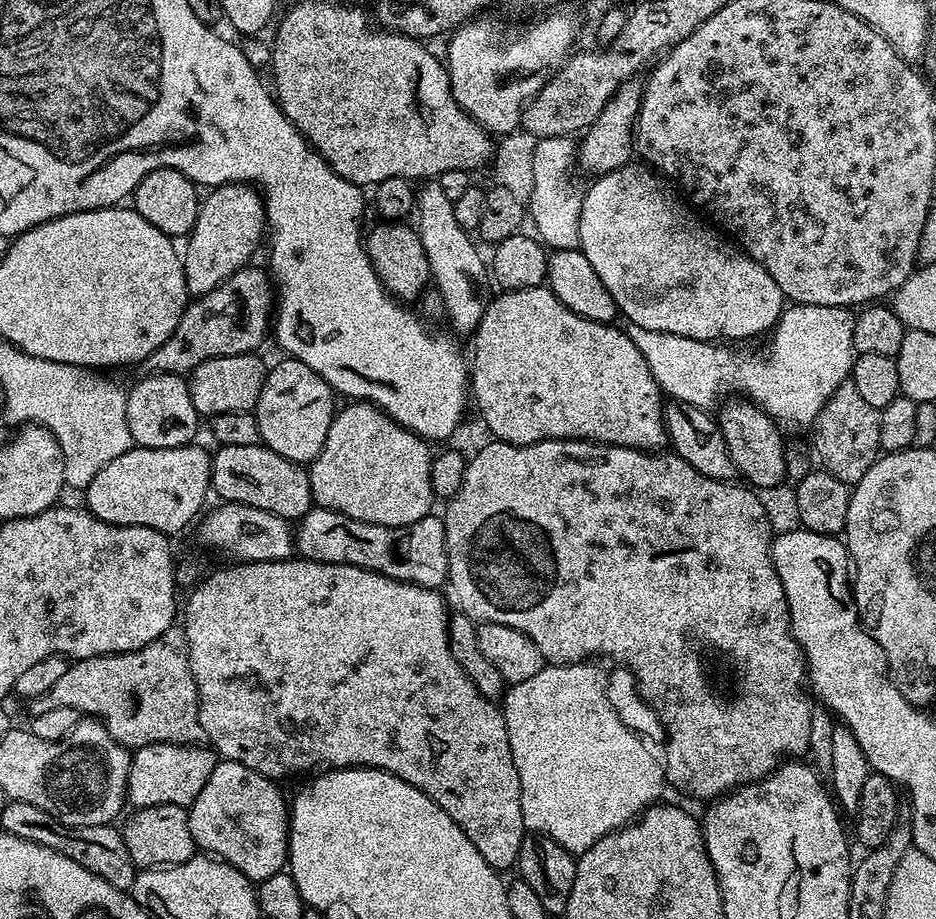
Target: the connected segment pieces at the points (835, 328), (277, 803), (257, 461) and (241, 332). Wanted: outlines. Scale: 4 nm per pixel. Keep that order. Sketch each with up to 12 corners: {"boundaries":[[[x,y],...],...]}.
{"boundaries":[[[789,305],[761,352],[627,329],[665,397],[743,394],[812,426],[857,355],[849,308]],[[217,759],[188,808],[197,849],[253,882],[285,871],[290,804]],[[263,443],[217,447],[211,491],[289,522],[307,471]],[[239,268],[184,309],[143,371],[184,376],[255,353],[274,284]]]}

